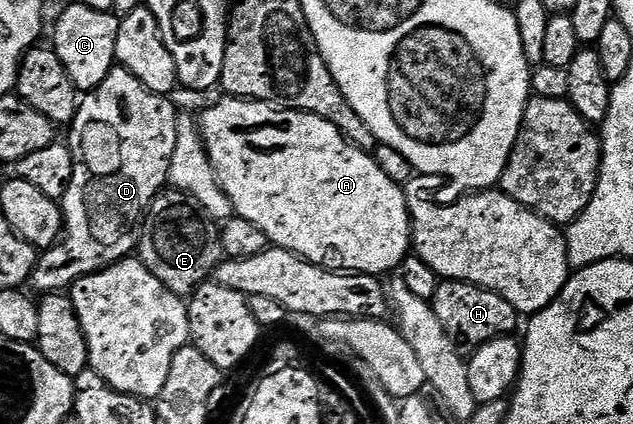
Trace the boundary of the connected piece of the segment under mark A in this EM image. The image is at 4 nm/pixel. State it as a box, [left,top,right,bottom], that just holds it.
[203,96,412,276]

